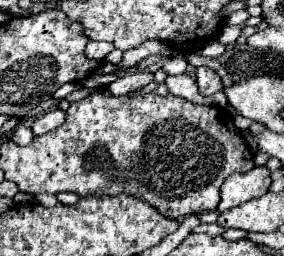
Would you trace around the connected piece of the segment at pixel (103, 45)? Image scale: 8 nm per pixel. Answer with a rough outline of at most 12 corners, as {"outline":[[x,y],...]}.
{"outline":[[88,42],[86,56],[104,60],[114,44]]}

